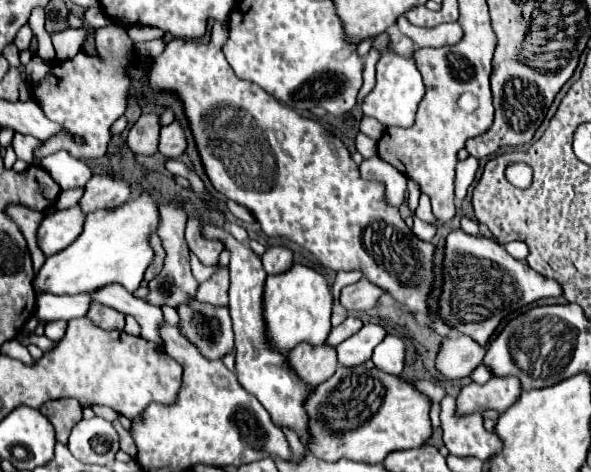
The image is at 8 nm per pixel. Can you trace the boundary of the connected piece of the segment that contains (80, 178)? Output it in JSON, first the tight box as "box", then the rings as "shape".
{"box":[41,151,93,191],"shape":[[[57,151],[49,157],[43,157],[41,167],[49,171],[49,175],[59,183],[63,191],[83,187],[85,181],[89,181],[89,177],[93,175],[85,161],[73,157],[69,151]]]}

